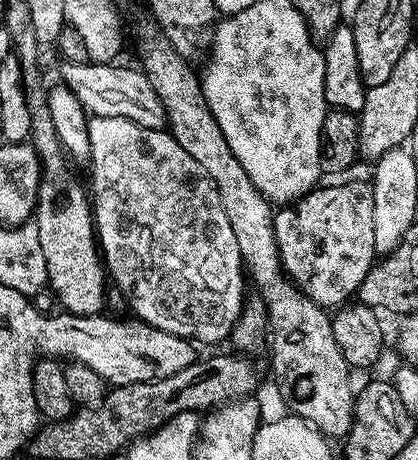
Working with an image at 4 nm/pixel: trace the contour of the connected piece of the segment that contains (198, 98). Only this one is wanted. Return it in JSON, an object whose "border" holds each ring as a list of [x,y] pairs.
{"border":[[[153,22],[138,28],[138,60],[141,71],[145,72],[148,82],[152,82],[152,90],[156,90],[156,98],[160,98],[160,106],[164,106],[170,135],[188,150],[190,157],[200,162],[200,170],[208,174],[220,194],[220,206],[224,206],[232,234],[236,234],[236,246],[240,246],[245,271],[266,303],[268,355],[274,367],[278,396],[286,403],[285,411],[308,421],[327,438],[345,438],[354,417],[356,388],[350,385],[352,369],[344,354],[340,354],[340,346],[336,346],[336,334],[332,334],[330,325],[331,313],[305,296],[282,268],[271,201],[256,190],[252,178],[244,174],[244,166],[236,162],[232,146],[228,146],[216,118],[212,118],[212,110],[208,110],[199,73],[190,69],[191,65]]]}

